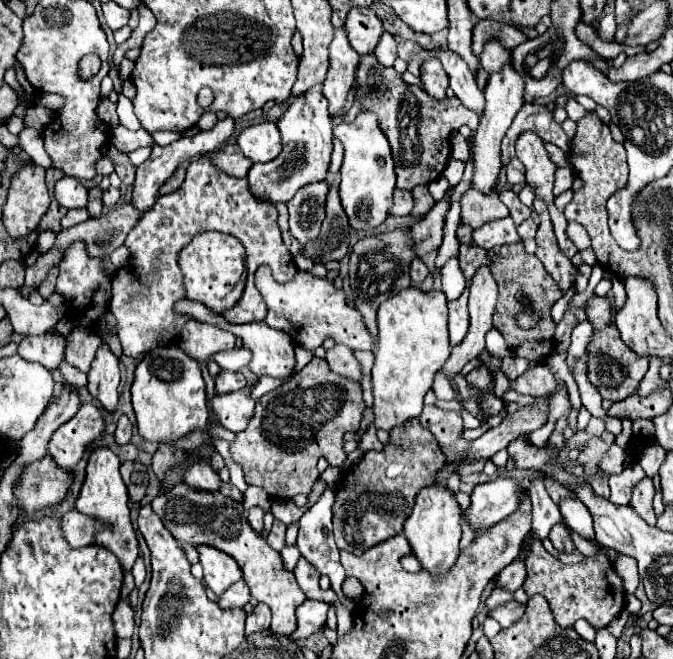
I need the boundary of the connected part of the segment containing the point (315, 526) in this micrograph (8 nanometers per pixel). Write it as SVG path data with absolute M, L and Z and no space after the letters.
M330 485L324 495L320 497L320 501L316 505L312 505L298 521L298 549L300 553L326 577L330 577L332 581L332 589L338 593L338 598L348 609L353 610L355 605L348 600L342 592L342 581L346 579L346 573L344 573L344 567L340 565L340 551L334 543L334 537L332 537L332 503L334 503L334 485Z

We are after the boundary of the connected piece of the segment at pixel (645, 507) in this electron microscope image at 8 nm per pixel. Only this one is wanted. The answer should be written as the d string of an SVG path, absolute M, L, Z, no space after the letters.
M646 477L638 483L638 489L634 489L634 497L630 505L648 525L656 525L656 513L652 509L652 499L654 499L654 485L652 485L652 479Z

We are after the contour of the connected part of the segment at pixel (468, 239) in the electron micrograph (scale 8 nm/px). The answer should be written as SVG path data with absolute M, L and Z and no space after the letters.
M458 225L458 229L456 229L458 241L464 243L464 245L468 245L468 247L476 247L476 243L472 239L472 231L474 231L474 227L470 227L470 225Z

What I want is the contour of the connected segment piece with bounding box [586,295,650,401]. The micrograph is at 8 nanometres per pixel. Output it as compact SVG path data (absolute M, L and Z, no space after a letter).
M594 295L588 301L586 317L588 317L590 323L594 323L594 337L592 337L592 341L588 345L588 351L586 351L588 379L600 389L602 399L622 401L628 395L632 395L634 389L638 387L638 383L642 381L642 377L644 377L644 373L648 371L648 365L650 365L650 357L641 357L634 353L632 349L626 349L626 345L622 345L622 339L618 337L618 331L612 325L610 301L606 297Z

